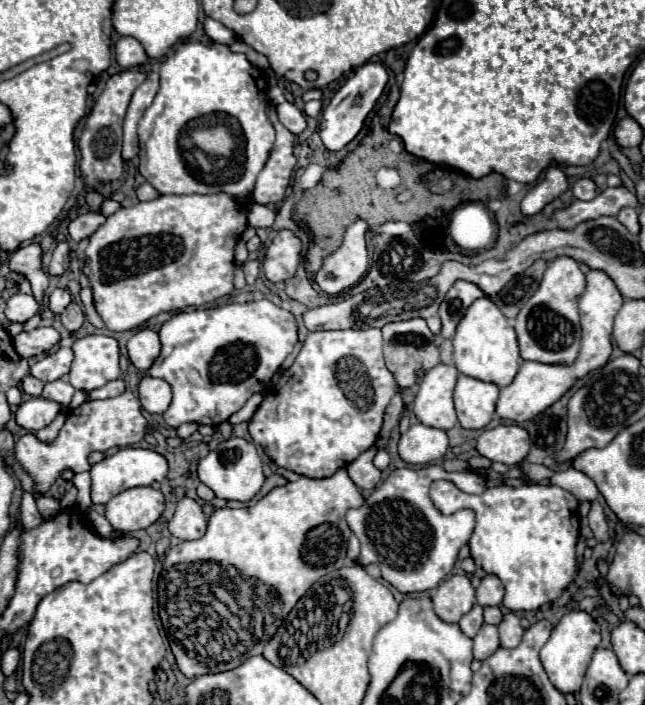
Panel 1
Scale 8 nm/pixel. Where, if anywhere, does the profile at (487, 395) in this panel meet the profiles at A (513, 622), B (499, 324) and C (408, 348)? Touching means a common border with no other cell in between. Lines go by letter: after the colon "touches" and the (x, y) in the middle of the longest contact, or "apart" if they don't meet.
A: apart
B: touches (480, 379)
C: apart

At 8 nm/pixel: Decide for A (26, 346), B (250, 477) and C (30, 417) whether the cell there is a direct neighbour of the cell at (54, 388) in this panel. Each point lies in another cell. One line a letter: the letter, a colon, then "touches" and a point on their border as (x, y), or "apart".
A: apart
B: apart
C: touches (53, 400)

